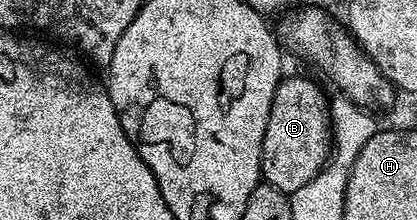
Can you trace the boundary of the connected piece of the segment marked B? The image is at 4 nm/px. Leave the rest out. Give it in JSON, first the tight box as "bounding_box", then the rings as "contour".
{"bounding_box":[260,76,332,195],"contour":[[[285,76],[280,86],[274,91],[274,103],[270,103],[270,119],[266,123],[266,135],[262,139],[262,159],[260,172],[267,184],[291,195],[298,187],[306,187],[314,175],[322,171],[322,167],[332,155],[332,110],[329,94],[320,90],[316,81],[308,77]]]}

